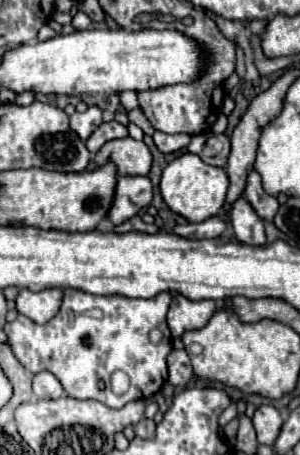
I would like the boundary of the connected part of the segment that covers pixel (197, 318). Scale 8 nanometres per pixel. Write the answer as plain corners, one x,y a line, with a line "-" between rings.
173,295
173,303
167,313
167,323
173,337
181,337
185,331
201,329
215,313
215,301
189,301
183,295

